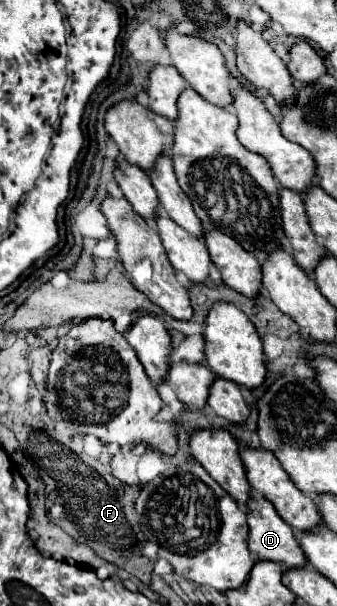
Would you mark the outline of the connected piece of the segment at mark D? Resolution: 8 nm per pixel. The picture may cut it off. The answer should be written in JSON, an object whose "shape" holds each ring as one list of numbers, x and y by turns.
{"shape":[[252,499,246,507,248,507,248,525,250,525,248,547,250,547,250,553,254,559,282,563,282,565,286,565,286,569,298,569,298,567,308,565,308,559,298,543,296,531,290,525,286,525,286,521,282,521,282,517,278,517,278,513,276,513,274,505,270,505,270,501]]}

